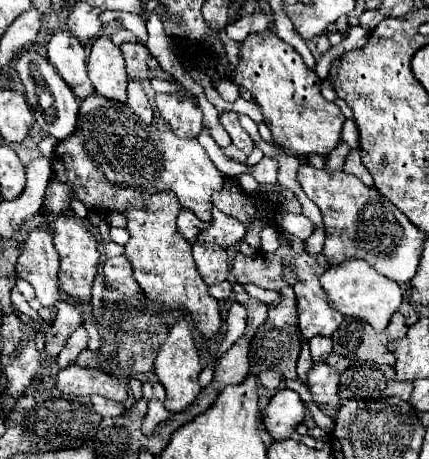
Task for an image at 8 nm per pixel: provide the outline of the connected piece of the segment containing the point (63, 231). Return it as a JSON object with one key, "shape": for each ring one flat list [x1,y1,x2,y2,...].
{"shape":[[60,214,54,218,54,232,56,232,56,250,60,252,60,272,58,272,58,284,64,292,68,292,72,298,86,302,90,300,92,282,98,272,100,262,100,242,96,240,94,232,90,230,88,222,70,214]]}

